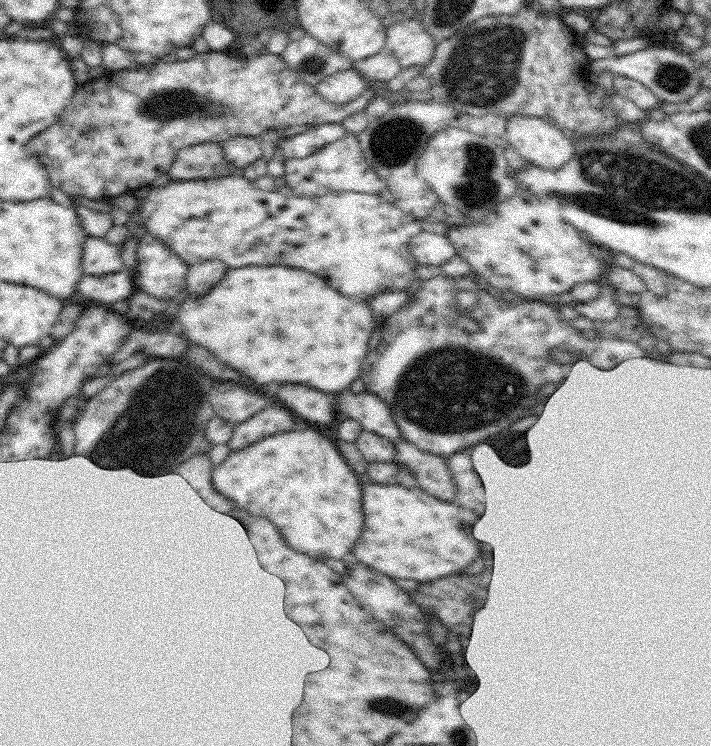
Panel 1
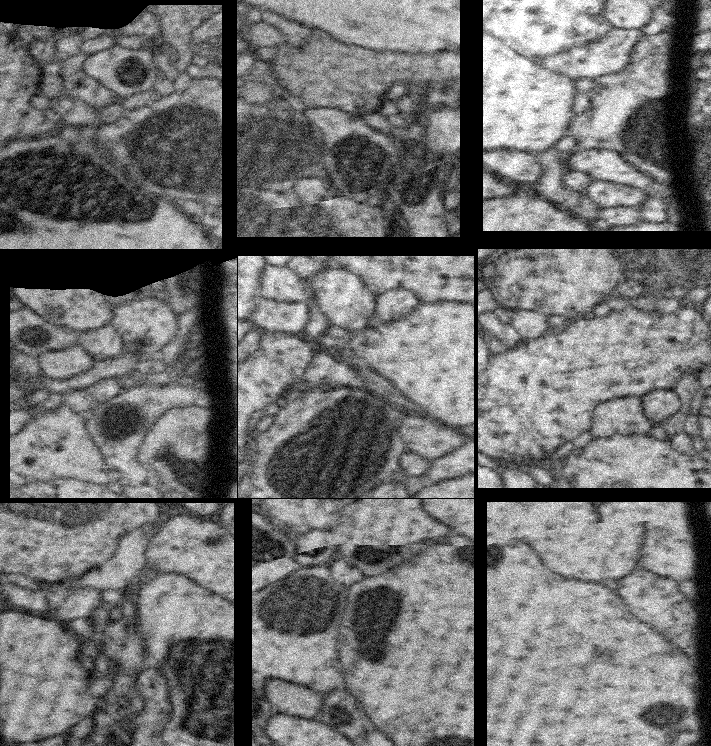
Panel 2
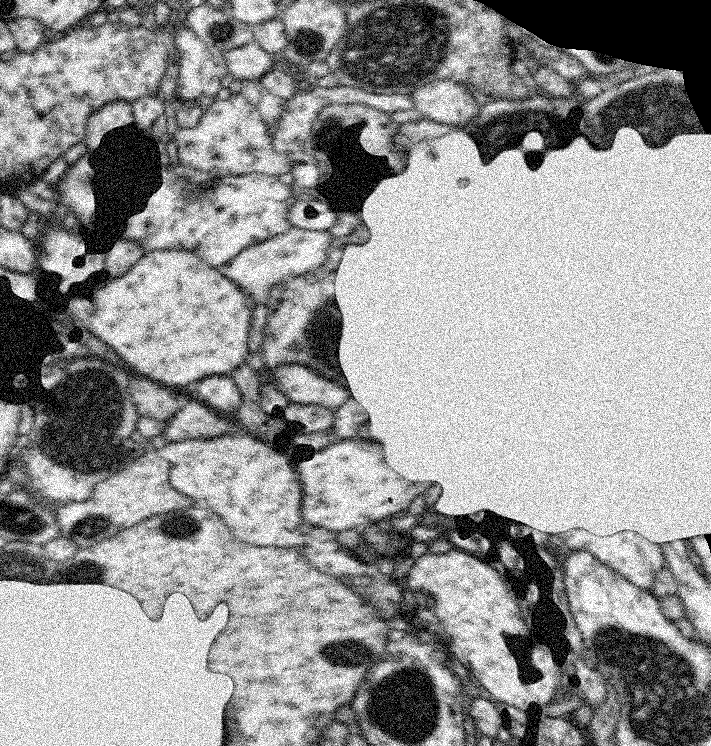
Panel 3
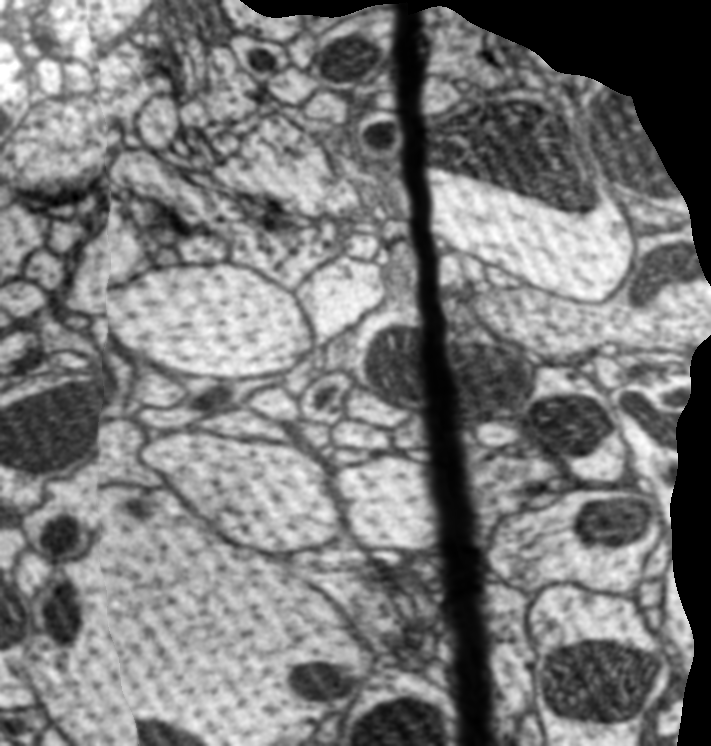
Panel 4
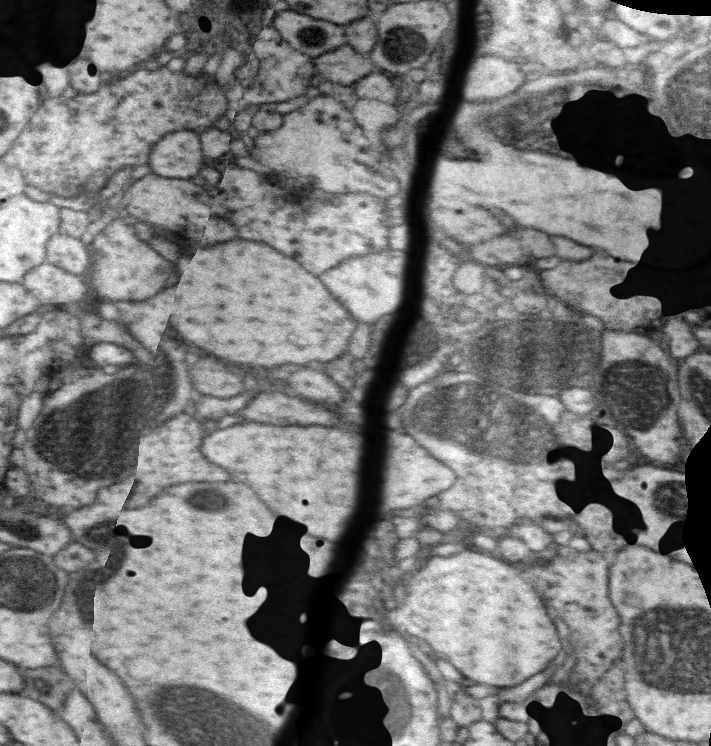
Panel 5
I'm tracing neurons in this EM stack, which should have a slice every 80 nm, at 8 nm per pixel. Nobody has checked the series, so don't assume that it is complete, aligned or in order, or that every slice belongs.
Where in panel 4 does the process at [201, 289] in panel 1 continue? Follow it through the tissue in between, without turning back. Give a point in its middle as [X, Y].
[201, 248]

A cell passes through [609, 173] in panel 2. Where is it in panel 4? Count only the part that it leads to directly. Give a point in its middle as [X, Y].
[360, 404]

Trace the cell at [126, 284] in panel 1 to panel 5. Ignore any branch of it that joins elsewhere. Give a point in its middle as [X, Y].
[51, 286]

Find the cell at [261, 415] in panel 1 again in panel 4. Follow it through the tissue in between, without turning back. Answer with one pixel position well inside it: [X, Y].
[236, 422]

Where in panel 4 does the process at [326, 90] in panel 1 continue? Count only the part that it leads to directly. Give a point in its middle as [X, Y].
[292, 87]

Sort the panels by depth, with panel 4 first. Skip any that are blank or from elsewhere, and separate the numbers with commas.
4, 5, 3, 2, 1

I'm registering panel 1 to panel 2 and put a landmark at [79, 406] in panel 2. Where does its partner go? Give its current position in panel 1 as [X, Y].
[359, 128]

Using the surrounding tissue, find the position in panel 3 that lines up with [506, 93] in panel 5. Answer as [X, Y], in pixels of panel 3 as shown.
[467, 109]

